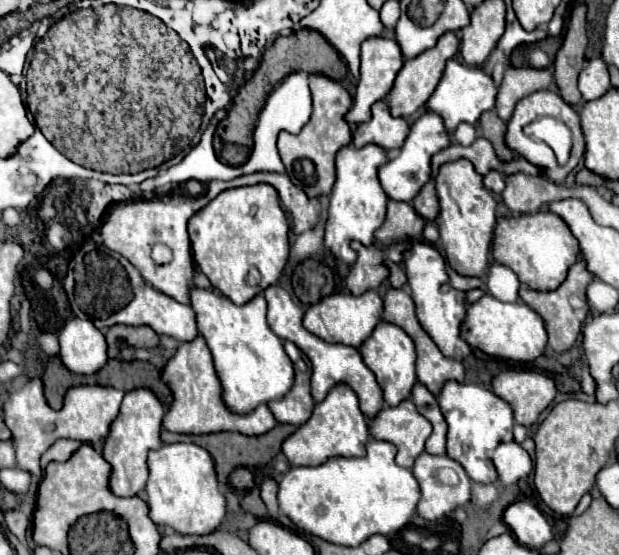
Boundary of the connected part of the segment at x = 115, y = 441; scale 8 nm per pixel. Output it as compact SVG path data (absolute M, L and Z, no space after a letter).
M132 389L124 395L124 401L120 405L120 413L116 421L112 421L112 429L106 437L102 457L110 463L110 489L118 497L132 497L138 495L148 479L148 467L146 467L146 455L150 449L160 449L160 429L162 429L162 417L164 407L156 399L156 395L150 389Z

